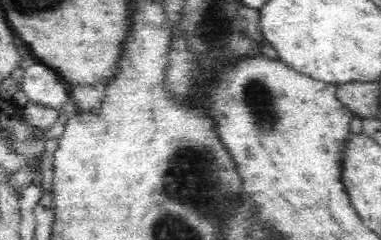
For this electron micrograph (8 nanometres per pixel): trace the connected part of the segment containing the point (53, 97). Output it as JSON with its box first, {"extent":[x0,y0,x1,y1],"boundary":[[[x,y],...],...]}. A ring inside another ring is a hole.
{"extent":[22,62,70,109],"boundary":[[[42,62],[25,68],[22,91],[29,100],[55,109],[62,109],[70,99],[66,80]]]}

